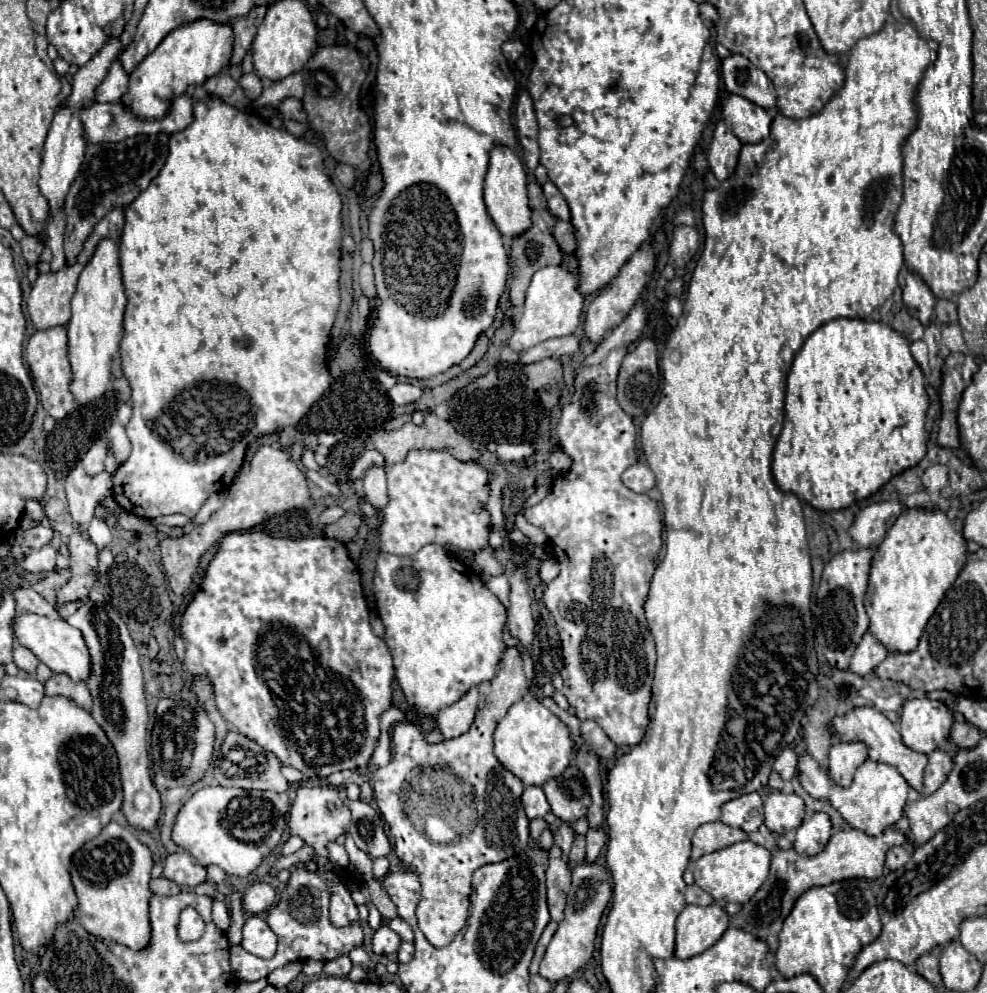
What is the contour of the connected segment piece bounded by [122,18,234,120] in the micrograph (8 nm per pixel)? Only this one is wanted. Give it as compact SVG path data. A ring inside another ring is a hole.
M206 18L174 28L130 74L130 88L124 94L122 104L128 106L138 118L162 118L168 114L170 102L184 94L188 86L204 84L208 76L216 76L226 64L230 64L232 40L232 24L218 24Z

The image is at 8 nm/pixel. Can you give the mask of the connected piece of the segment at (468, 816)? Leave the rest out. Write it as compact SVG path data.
M506 648L504 658L500 662L500 670L492 680L492 690L486 696L486 708L476 714L472 728L452 740L444 740L440 744L428 744L422 732L410 722L398 722L392 728L392 760L374 772L374 798L382 820L390 828L390 836L394 840L394 852L398 860L408 866L408 870L416 872L422 884L420 902L416 906L418 928L424 932L428 942L436 948L448 946L454 936L464 928L466 914L470 906L470 882L472 874L486 864L502 862L516 856L530 842L530 820L524 814L520 796L524 784L494 756L492 750L492 734L498 722L506 716L508 708L522 700L528 692L528 680L522 670L522 660L518 654L520 648Z

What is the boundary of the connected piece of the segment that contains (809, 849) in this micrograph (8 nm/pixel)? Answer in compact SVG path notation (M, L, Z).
M816 812L810 820L802 822L796 830L794 850L802 856L816 856L824 850L832 836L832 824L826 812Z

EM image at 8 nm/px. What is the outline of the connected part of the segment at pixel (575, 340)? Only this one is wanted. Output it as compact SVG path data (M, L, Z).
M568 334L562 338L552 338L552 340L544 340L540 344L536 344L534 348L530 348L528 352L520 354L520 362L524 364L532 364L536 360L542 358L560 358L560 356L572 356L580 350L580 338L578 334Z

